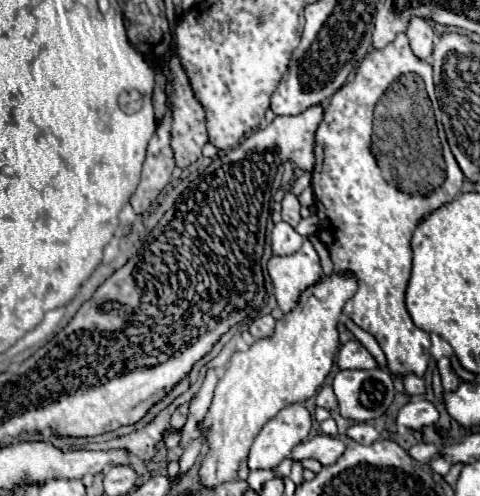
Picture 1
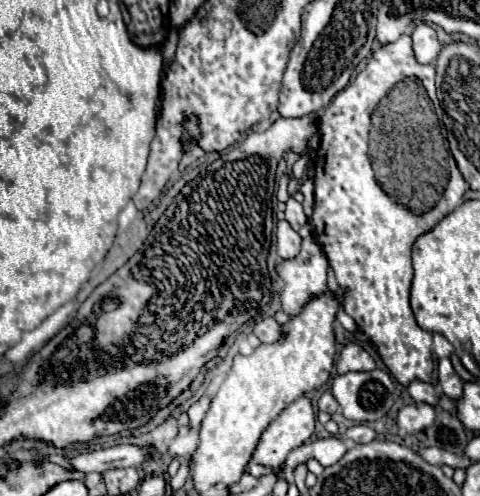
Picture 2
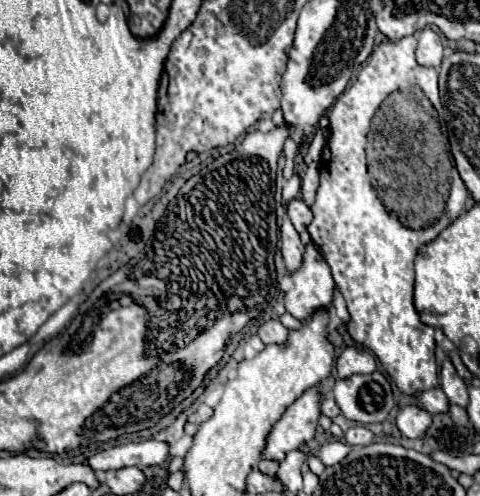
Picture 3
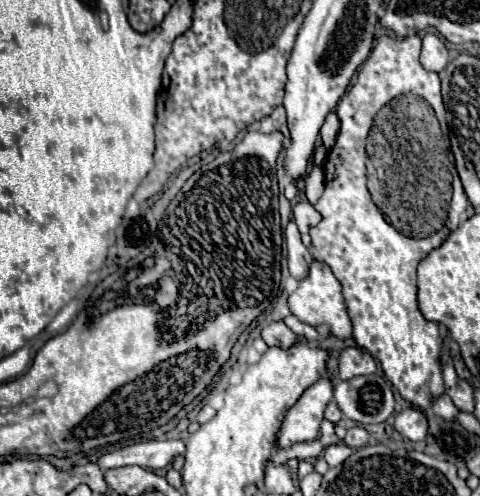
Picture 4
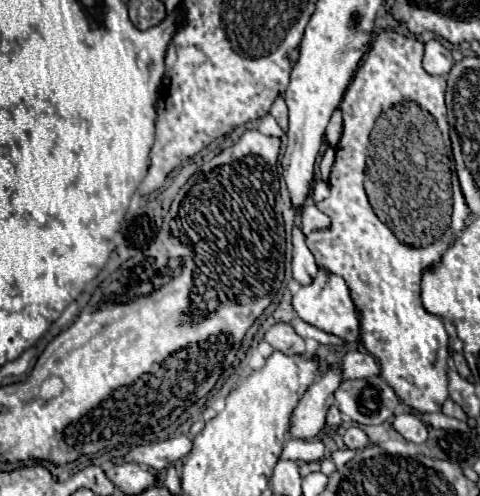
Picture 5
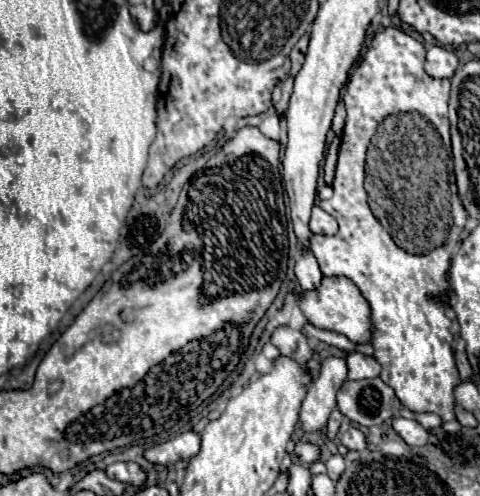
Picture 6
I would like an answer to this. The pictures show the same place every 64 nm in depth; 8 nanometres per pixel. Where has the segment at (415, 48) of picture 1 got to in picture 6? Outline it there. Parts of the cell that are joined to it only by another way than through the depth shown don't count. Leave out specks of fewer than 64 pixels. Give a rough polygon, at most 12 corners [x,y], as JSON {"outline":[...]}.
{"outline":[[442,46],[426,52],[424,70],[442,80],[460,66],[458,56]]}

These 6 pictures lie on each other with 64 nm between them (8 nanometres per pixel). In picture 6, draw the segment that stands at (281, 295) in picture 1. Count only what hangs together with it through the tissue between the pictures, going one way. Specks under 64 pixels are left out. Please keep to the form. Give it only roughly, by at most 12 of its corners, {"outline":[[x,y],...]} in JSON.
{"outline":[[348,278],[304,292],[300,310],[316,328],[358,344],[372,340],[372,310]]}

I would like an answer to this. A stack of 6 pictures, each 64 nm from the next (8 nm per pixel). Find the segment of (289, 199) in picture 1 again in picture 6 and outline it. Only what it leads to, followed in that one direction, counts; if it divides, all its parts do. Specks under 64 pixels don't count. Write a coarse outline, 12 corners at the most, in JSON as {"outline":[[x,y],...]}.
{"outline":[[318,204],[312,208],[310,230],[334,236],[338,222]]}

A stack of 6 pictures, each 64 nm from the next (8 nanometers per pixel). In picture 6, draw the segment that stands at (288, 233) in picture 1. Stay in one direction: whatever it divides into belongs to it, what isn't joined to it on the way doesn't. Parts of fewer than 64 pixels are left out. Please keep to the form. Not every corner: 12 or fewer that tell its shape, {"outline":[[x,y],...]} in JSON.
{"outline":[[306,250],[296,262],[296,278],[304,292],[320,286],[322,272]]}

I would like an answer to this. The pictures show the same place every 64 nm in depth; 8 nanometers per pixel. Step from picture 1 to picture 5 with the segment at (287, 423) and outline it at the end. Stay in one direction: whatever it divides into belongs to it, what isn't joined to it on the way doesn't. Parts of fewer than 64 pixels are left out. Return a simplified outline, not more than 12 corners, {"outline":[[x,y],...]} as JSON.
{"outline":[[332,364],[298,402],[290,434],[314,438],[326,426],[328,408],[342,382]]}

